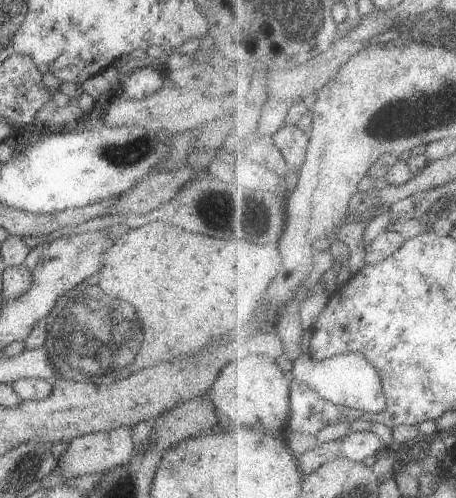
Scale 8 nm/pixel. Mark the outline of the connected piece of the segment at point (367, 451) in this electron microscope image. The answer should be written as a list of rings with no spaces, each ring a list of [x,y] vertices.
[[[352,431],[342,441],[345,442],[342,456],[355,461],[372,458],[387,449],[384,440],[373,431]]]

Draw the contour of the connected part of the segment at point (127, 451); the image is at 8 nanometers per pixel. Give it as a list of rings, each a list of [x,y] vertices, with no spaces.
[[[122,427],[105,433],[90,433],[73,438],[61,457],[56,458],[54,469],[64,478],[78,478],[84,474],[100,474],[104,470],[124,465],[130,460],[133,452],[138,448],[134,446],[130,436],[130,427]]]

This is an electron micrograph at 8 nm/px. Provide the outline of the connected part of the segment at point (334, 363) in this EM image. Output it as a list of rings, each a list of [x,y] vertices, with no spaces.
[[[311,352],[301,353],[290,367],[298,380],[308,384],[316,394],[328,399],[328,402],[373,413],[388,408],[388,396],[384,392],[380,372],[362,353],[346,353],[323,361],[315,359]]]

